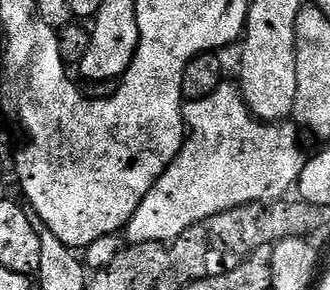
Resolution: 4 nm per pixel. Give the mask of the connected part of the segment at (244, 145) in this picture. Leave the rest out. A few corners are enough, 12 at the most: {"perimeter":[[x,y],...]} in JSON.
{"perimeter":[[236,84],[185,101],[176,159],[123,230],[172,243],[282,200],[307,157]]}

